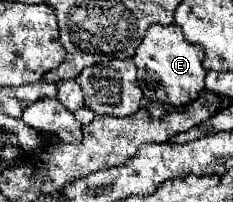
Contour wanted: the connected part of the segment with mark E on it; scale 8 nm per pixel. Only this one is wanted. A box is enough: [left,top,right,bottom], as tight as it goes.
[132,24,206,106]

